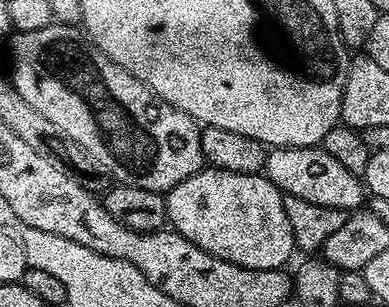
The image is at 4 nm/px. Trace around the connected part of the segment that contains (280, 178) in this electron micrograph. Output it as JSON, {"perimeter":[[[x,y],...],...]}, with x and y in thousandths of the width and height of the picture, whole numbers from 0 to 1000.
{"perimeter":[[[823,476],[704,479],[684,502],[676,567],[733,635],[779,642],[779,655],[810,655],[810,668],[841,668],[889,694],[920,684],[943,648],[931,586],[882,550],[882,537]]]}

